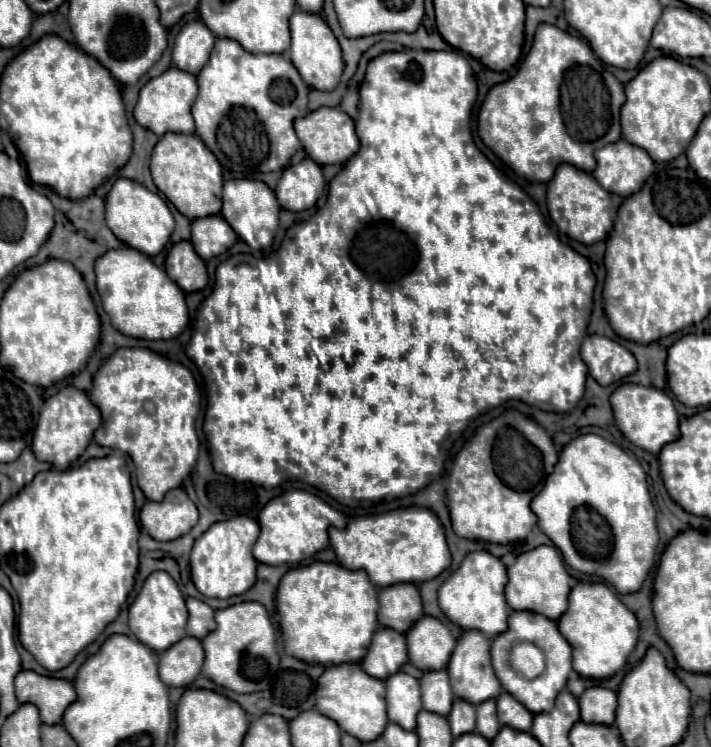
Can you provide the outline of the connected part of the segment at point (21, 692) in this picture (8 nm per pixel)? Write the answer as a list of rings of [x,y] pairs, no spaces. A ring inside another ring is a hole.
[[[20,670],[14,684],[18,702],[30,702],[38,706],[44,724],[60,722],[66,706],[70,706],[76,700],[76,690],[70,680],[42,676],[32,670]]]

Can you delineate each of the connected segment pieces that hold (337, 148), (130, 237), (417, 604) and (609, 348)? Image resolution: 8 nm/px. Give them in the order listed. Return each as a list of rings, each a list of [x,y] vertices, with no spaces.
[[[322,106],[322,108],[306,114],[304,118],[298,118],[294,122],[294,130],[296,130],[306,154],[310,158],[314,158],[314,162],[318,162],[320,166],[344,164],[358,152],[358,138],[354,132],[354,120],[346,112],[342,112],[340,108]]]
[[[118,178],[112,186],[112,190],[106,196],[106,222],[108,228],[126,242],[128,246],[134,246],[136,250],[142,250],[146,256],[156,256],[170,240],[170,234],[174,230],[174,218],[168,210],[168,204],[154,192],[150,192],[144,184]]]
[[[412,582],[382,588],[378,594],[378,602],[378,622],[398,632],[410,630],[410,626],[424,614],[420,592]]]
[[[600,334],[586,336],[580,354],[594,380],[602,386],[618,382],[636,370],[634,354],[626,346]]]

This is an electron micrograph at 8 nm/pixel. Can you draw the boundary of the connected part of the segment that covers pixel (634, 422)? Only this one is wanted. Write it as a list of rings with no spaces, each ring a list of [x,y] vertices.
[[[628,382],[628,384],[618,386],[612,392],[610,404],[614,410],[616,426],[626,436],[626,440],[632,442],[634,446],[648,450],[652,454],[658,454],[664,444],[674,442],[674,438],[678,438],[678,412],[674,408],[674,402],[670,400],[670,396],[664,394],[662,390]]]

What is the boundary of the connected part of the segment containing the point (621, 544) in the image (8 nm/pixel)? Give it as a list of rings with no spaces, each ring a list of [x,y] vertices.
[[[582,434],[562,448],[554,472],[546,478],[544,488],[532,500],[532,510],[538,516],[540,530],[562,552],[566,564],[584,574],[596,574],[610,582],[620,594],[640,590],[648,576],[658,544],[656,510],[652,506],[646,474],[636,458],[630,458],[620,446],[598,434]]]

